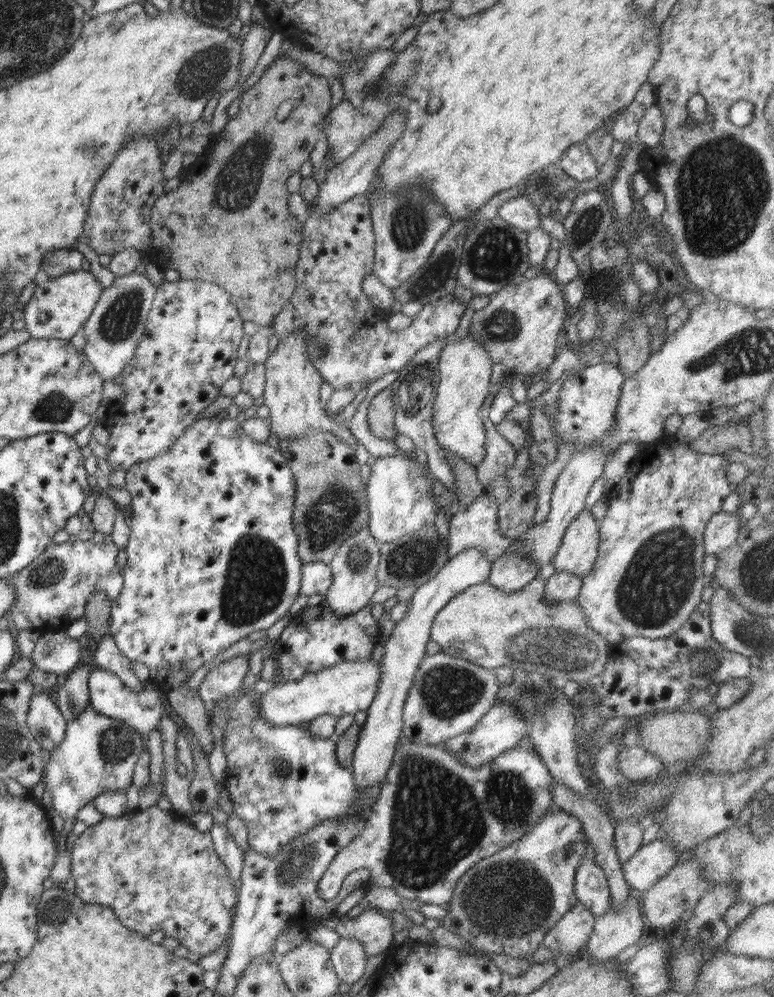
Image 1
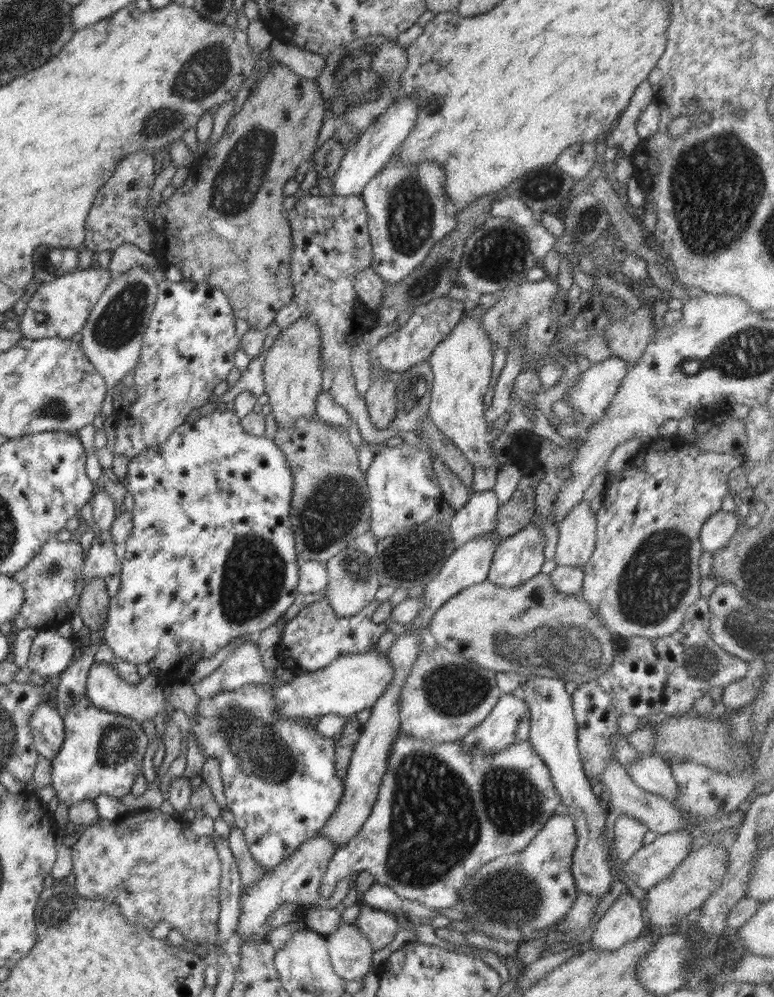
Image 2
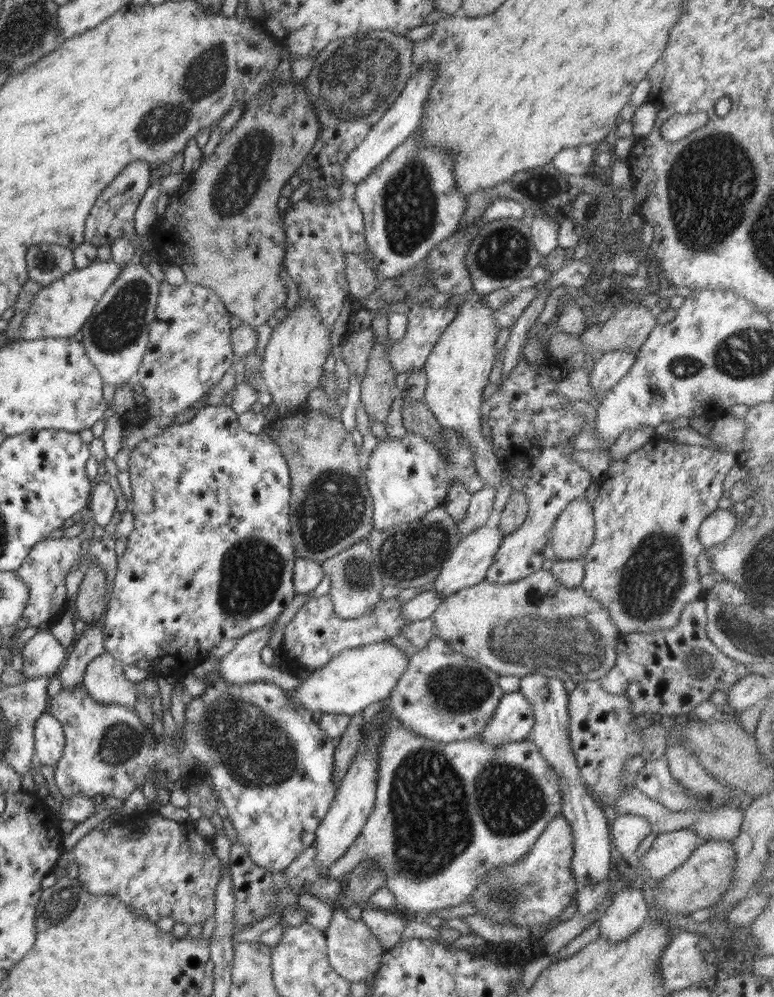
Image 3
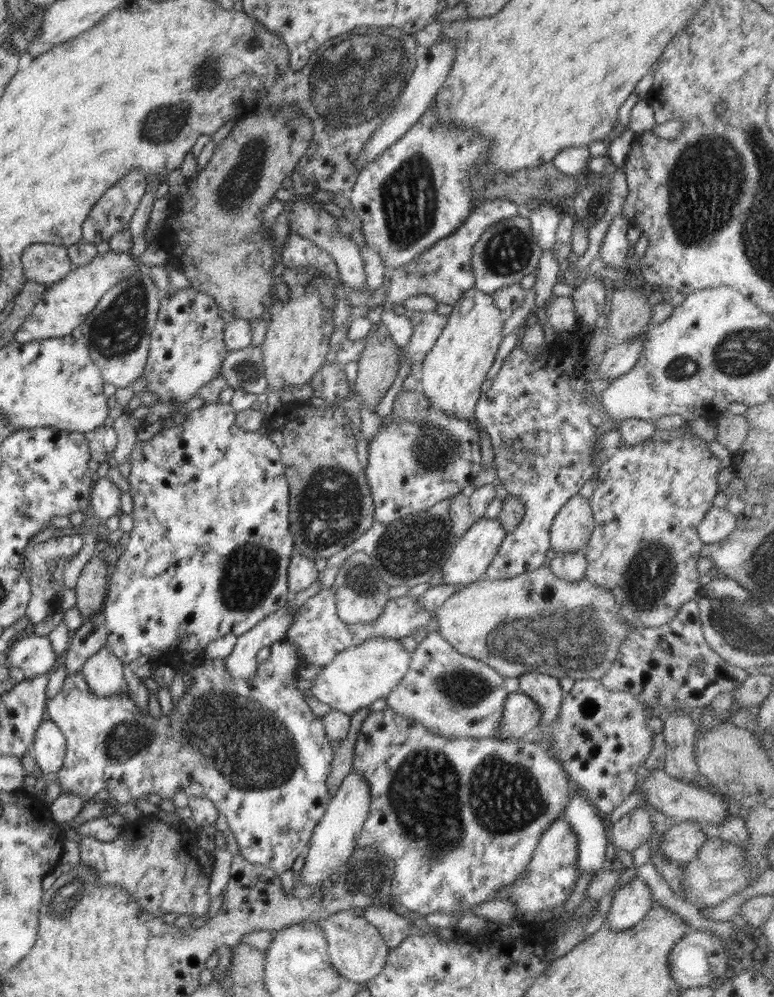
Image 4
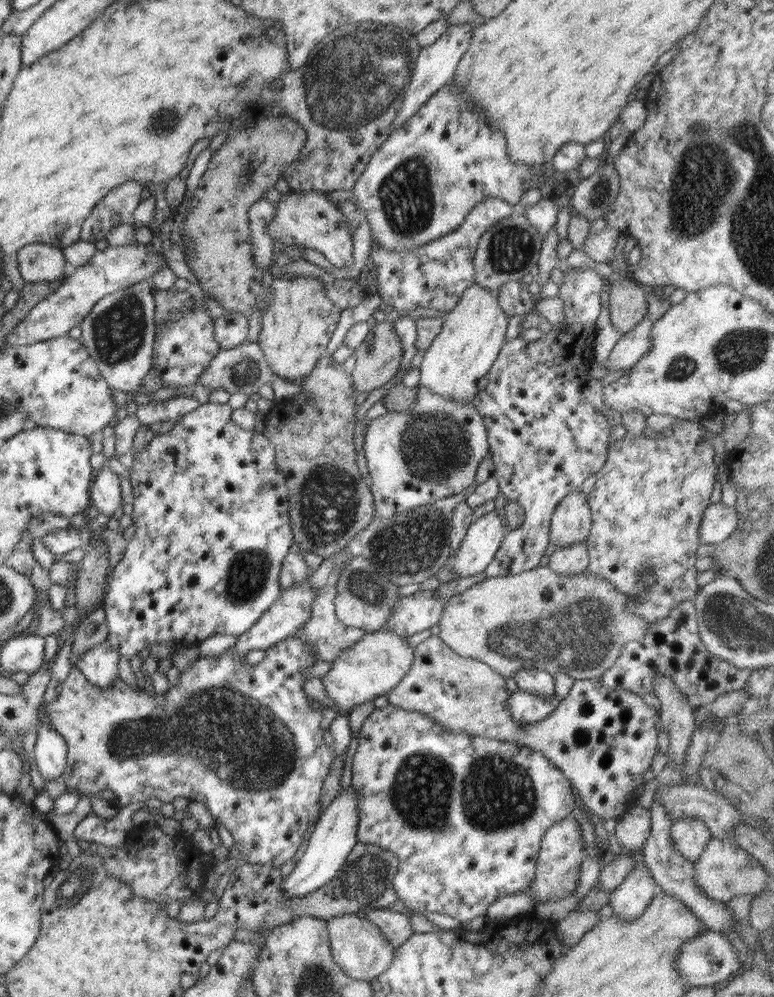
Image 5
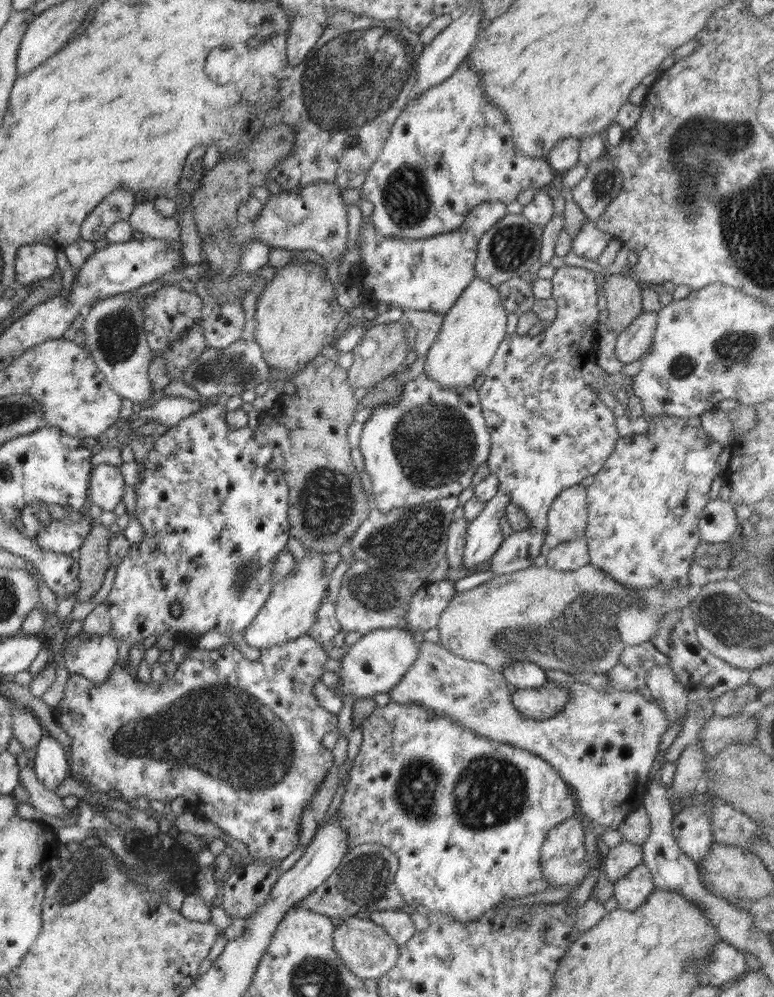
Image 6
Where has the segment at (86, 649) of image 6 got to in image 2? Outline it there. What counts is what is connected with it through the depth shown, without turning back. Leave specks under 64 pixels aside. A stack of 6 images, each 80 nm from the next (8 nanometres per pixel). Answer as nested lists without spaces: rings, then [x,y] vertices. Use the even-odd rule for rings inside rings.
[[[95,660],[87,676],[86,696],[96,708],[104,712],[120,714],[120,716],[124,716],[140,726],[144,722],[154,722],[157,714],[162,714],[165,717],[168,715],[164,710],[166,700],[163,688],[156,675],[151,672],[143,676],[138,683],[130,684],[117,673],[117,670],[114,670],[110,663]]]

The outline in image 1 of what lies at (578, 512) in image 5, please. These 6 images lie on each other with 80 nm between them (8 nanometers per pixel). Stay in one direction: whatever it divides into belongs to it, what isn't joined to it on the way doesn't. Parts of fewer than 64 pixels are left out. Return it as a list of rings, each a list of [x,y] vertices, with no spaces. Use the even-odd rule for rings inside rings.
[[[584,508],[565,530],[552,563],[556,571],[587,576],[598,554],[599,523]]]

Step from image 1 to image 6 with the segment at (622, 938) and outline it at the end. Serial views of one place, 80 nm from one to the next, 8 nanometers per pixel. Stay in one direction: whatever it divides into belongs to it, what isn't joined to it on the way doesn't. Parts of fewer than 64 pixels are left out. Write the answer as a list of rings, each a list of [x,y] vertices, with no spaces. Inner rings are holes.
[[[642,862],[614,883],[613,895],[622,910],[639,909],[656,890],[649,868]]]

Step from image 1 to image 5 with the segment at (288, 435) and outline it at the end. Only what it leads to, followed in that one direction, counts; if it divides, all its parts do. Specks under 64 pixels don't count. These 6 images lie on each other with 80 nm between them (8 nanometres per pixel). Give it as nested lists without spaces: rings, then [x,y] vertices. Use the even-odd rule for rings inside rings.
[[[284,277],[273,281],[270,292],[261,302],[262,328],[257,344],[276,376],[299,382],[324,357],[342,309],[326,297],[323,284],[316,278],[299,277],[291,280]]]

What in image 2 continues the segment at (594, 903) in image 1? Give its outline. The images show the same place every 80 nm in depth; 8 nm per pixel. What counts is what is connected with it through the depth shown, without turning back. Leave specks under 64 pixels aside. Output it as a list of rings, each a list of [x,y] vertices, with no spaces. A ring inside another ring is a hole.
[[[533,675],[530,677],[520,689],[520,695],[523,702],[529,707],[530,712],[530,729],[529,743],[533,746],[535,752],[542,758],[545,766],[548,766],[552,782],[555,789],[560,795],[561,802],[567,806],[569,815],[574,822],[576,828],[576,848],[574,849],[571,871],[577,890],[587,895],[596,895],[599,902],[602,901],[604,895],[608,893],[610,884],[614,880],[609,862],[607,861],[607,834],[603,832],[606,820],[607,804],[603,796],[598,792],[587,776],[583,773],[582,762],[577,747],[578,736],[576,720],[573,712],[572,696],[565,690],[565,682],[558,677],[552,678]]]

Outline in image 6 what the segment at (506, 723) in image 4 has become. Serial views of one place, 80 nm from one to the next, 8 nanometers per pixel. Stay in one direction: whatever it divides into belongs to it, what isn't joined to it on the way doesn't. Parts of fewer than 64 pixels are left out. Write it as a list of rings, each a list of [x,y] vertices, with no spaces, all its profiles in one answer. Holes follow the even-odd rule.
[[[548,679],[541,689],[517,689],[511,694],[511,702],[522,718],[547,720],[568,705],[569,688]]]

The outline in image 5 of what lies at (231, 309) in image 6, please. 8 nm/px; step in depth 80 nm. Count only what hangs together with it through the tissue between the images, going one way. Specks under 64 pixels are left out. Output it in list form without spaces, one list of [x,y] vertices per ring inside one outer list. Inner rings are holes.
[[[225,311],[214,321],[214,340],[222,349],[238,348],[247,341],[248,320],[243,314],[234,311]]]

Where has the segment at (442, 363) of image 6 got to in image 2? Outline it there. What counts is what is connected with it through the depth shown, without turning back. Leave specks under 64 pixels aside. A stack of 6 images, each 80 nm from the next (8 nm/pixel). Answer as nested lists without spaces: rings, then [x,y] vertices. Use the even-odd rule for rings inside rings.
[[[478,306],[458,321],[454,330],[443,338],[428,358],[434,380],[431,386],[428,416],[444,436],[456,445],[474,469],[495,465],[493,440],[498,434],[490,434],[485,419],[483,396],[490,384],[493,364],[492,341],[481,325]]]

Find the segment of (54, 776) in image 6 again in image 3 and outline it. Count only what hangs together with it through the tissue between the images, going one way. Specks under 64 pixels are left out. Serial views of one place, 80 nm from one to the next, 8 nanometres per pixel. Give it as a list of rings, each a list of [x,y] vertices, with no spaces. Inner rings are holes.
[[[50,712],[42,713],[34,726],[35,757],[41,765],[55,766],[65,747],[62,724]]]

